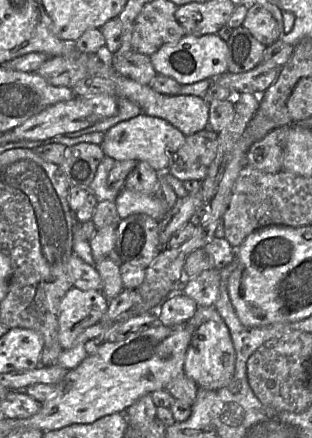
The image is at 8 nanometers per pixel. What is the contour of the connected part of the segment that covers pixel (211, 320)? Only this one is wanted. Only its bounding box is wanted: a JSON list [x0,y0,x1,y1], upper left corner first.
[184,306,236,390]

